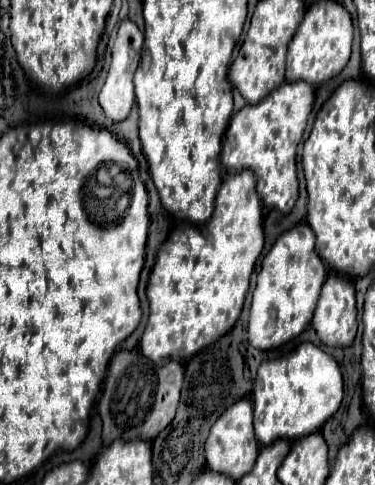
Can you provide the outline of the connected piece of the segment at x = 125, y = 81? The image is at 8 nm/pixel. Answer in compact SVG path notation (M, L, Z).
M127 19L127 21L119 23L119 31L117 31L117 37L115 37L113 47L111 47L111 65L109 65L105 83L103 83L101 93L99 93L99 103L105 111L105 115L113 121L123 121L133 107L133 99L135 99L133 75L135 75L137 63L141 59L141 49L143 49L141 37L143 37L143 33L137 29L137 25L133 21Z

